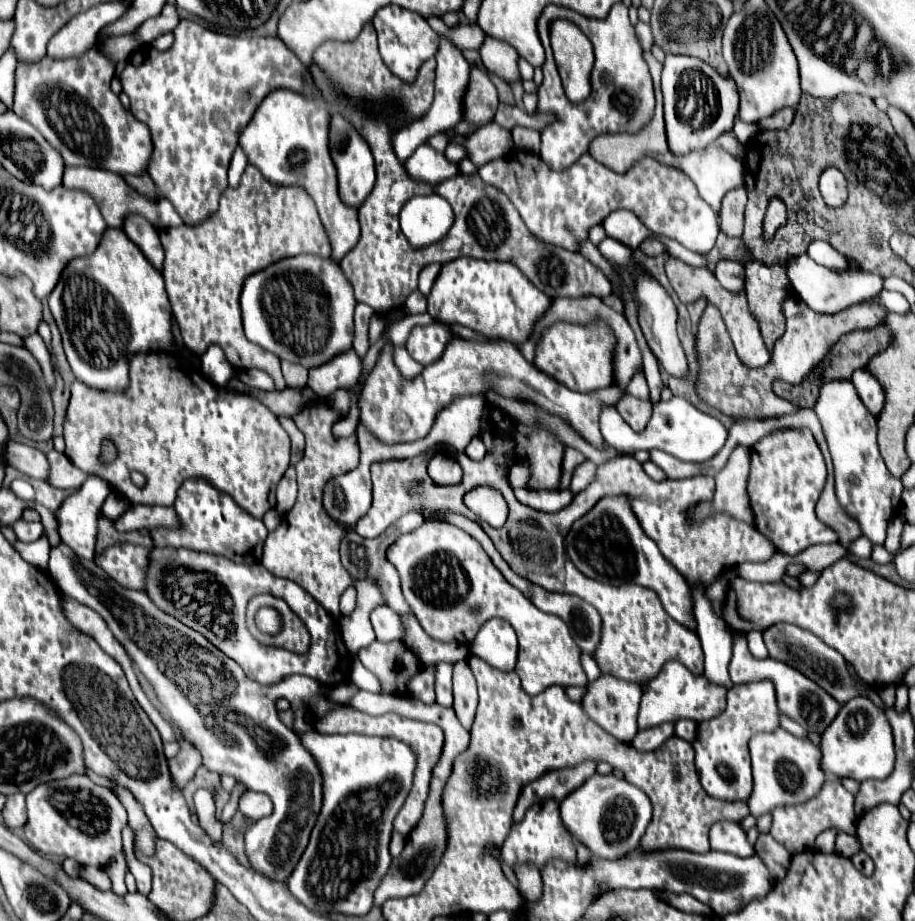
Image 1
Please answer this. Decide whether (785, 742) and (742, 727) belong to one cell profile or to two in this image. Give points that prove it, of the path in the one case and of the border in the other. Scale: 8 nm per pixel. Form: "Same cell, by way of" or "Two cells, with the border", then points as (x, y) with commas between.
Two cells, with the border (747, 801), (750, 799), (750, 792), (753, 788), (752, 765), (748, 748), (749, 741), (757, 733), (771, 732), (780, 727)

